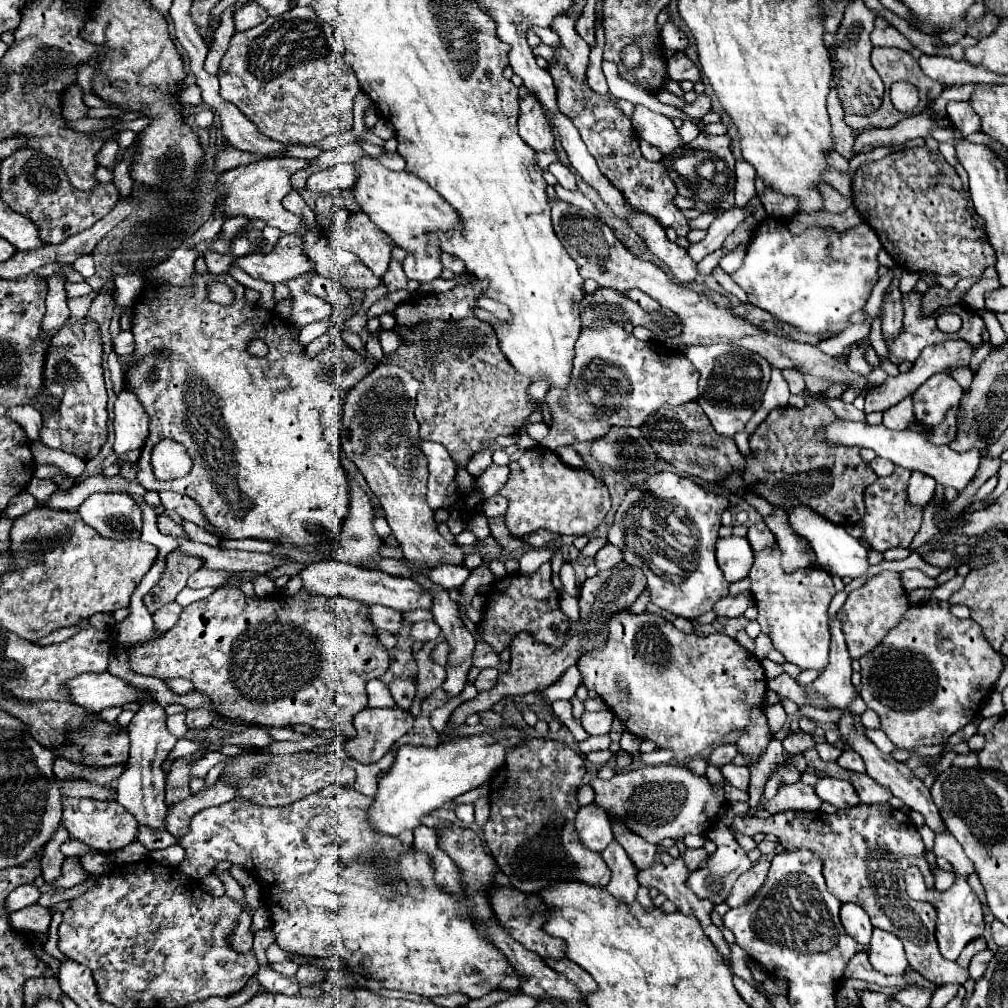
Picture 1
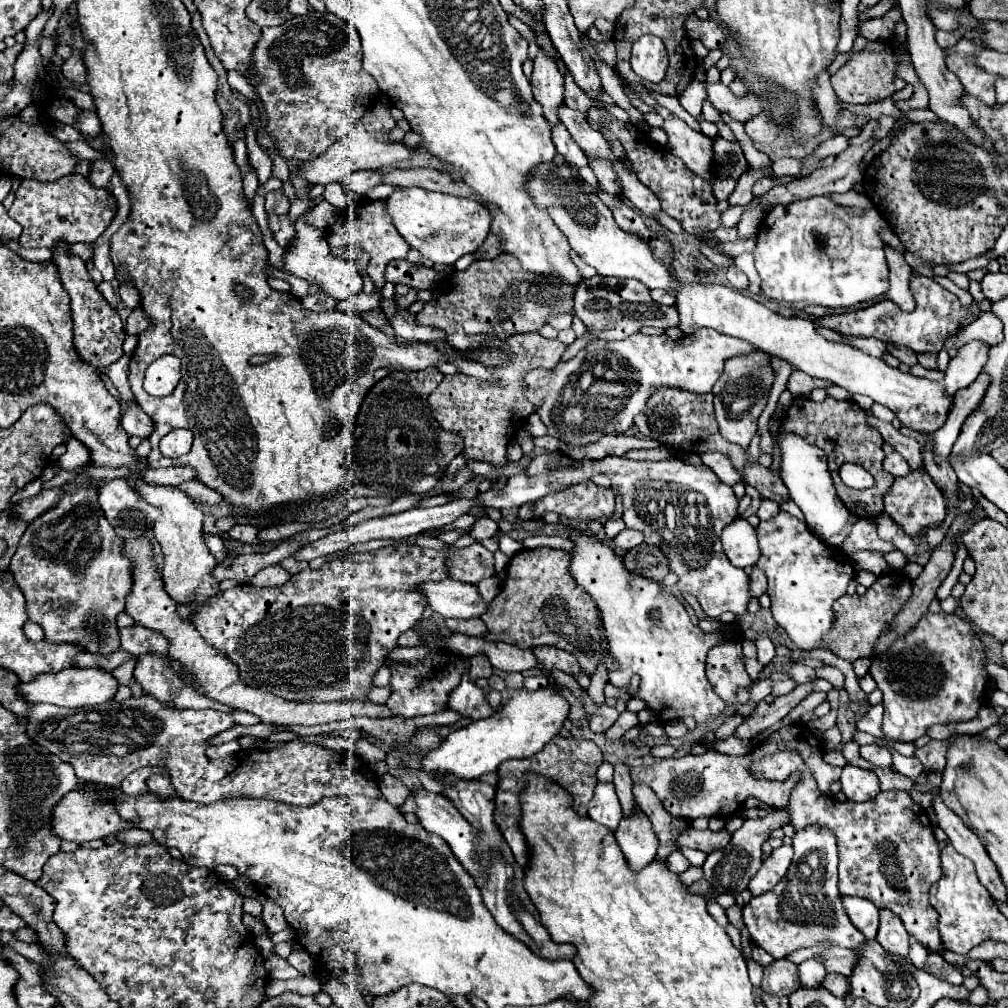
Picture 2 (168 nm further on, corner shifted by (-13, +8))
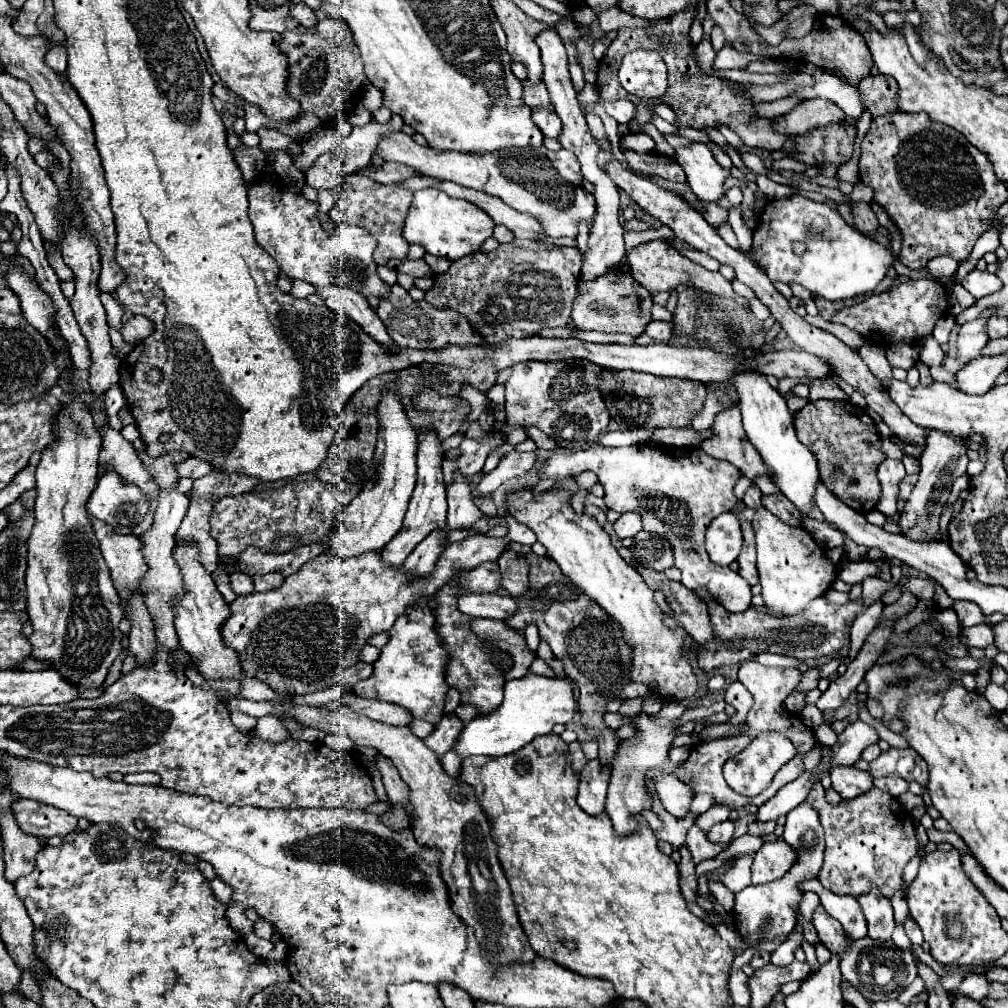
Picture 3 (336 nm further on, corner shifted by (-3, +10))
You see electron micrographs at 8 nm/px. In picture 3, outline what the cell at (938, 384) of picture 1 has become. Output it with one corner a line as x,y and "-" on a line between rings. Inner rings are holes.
986,312
986,316
980,316
972,322
962,324
960,332
958,332
958,340
956,340
956,348
958,348
958,356
950,358
946,356
942,362
942,368
946,368
948,372
956,374
960,372
968,362
972,362
974,358
982,356
982,350
988,344
988,336
986,336
986,320
992,316
992,312

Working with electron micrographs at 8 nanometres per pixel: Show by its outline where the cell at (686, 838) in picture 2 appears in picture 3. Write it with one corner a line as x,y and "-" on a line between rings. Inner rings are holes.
726,820
726,822
720,822
720,824
714,824
710,830
708,830
708,834
706,834
706,838
710,840
710,842
730,842
732,840
732,832
734,832
734,824
730,822
730,820

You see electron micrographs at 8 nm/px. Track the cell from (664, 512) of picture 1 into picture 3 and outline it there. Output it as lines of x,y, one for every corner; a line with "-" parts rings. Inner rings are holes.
636,444
624,448
602,448
592,446
574,454
556,452
538,466
538,480
564,482
576,478
580,472
592,470
598,482
604,486
606,506
618,514
638,512
646,532
654,532
670,540
674,550
674,566
682,572
682,584
690,590
700,586
724,606
728,612
742,612
750,608
750,584
734,570
726,566
716,566
702,544
706,526
722,512
732,512
736,506
736,496
732,492
736,480
740,478
738,468
726,460
716,460
704,450
696,448
666,448
654,444

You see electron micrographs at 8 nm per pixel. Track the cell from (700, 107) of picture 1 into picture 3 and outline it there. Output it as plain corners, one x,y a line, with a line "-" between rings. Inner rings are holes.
858,184
858,186
854,186
854,192
850,194
850,198
852,201
860,201
871,203
873,201
874,191
870,190
870,188
866,188
864,184

